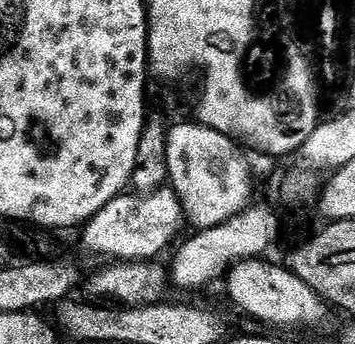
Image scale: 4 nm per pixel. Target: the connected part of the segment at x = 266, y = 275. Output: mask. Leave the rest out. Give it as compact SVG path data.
M262 259L242 260L227 272L224 284L226 283L228 295L238 308L264 323L288 327L300 323L318 325L327 319L329 304L323 302L314 290L309 289L289 268L264 262L266 261Z

